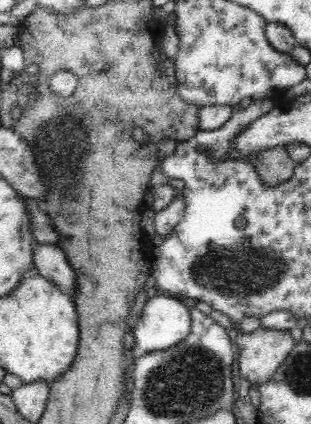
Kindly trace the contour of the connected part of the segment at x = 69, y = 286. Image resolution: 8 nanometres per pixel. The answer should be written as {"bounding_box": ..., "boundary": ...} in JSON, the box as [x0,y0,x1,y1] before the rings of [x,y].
{"bounding_box":[33,243,77,300],"boundary":[[[41,243],[33,246],[33,262],[37,267],[37,274],[55,287],[59,287],[63,293],[69,295],[74,300],[76,295],[77,275],[75,270],[69,265],[66,254],[60,247]]]}

